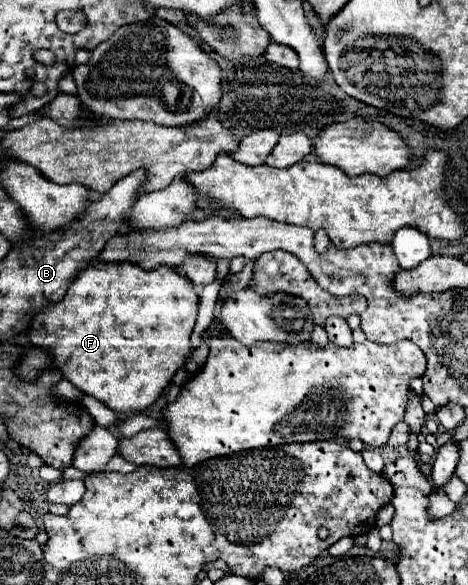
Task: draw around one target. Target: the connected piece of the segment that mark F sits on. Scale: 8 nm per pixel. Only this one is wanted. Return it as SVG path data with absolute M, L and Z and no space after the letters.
M96 261L94 265L86 267L84 271L80 271L76 275L76 279L72 281L72 285L68 287L66 295L62 301L58 303L48 303L46 307L42 307L40 313L36 313L32 317L32 323L30 323L30 341L32 345L38 345L38 347L46 347L52 355L54 355L54 363L52 367L58 367L64 377L68 381L72 381L80 391L84 391L86 395L92 395L96 397L98 401L106 403L110 409L116 409L116 413L130 413L130 411L142 411L146 409L148 405L152 405L156 401L156 397L162 393L162 389L172 381L174 373L184 365L184 359L190 355L192 351L192 345L190 345L190 335L192 335L192 329L196 325L196 315L198 315L198 305L200 305L200 297L196 295L196 289L194 285L190 283L190 279L186 279L184 275L180 275L178 271L174 271L172 267L156 267L152 271L146 271L142 269L140 265L136 263L110 263L110 261Z

